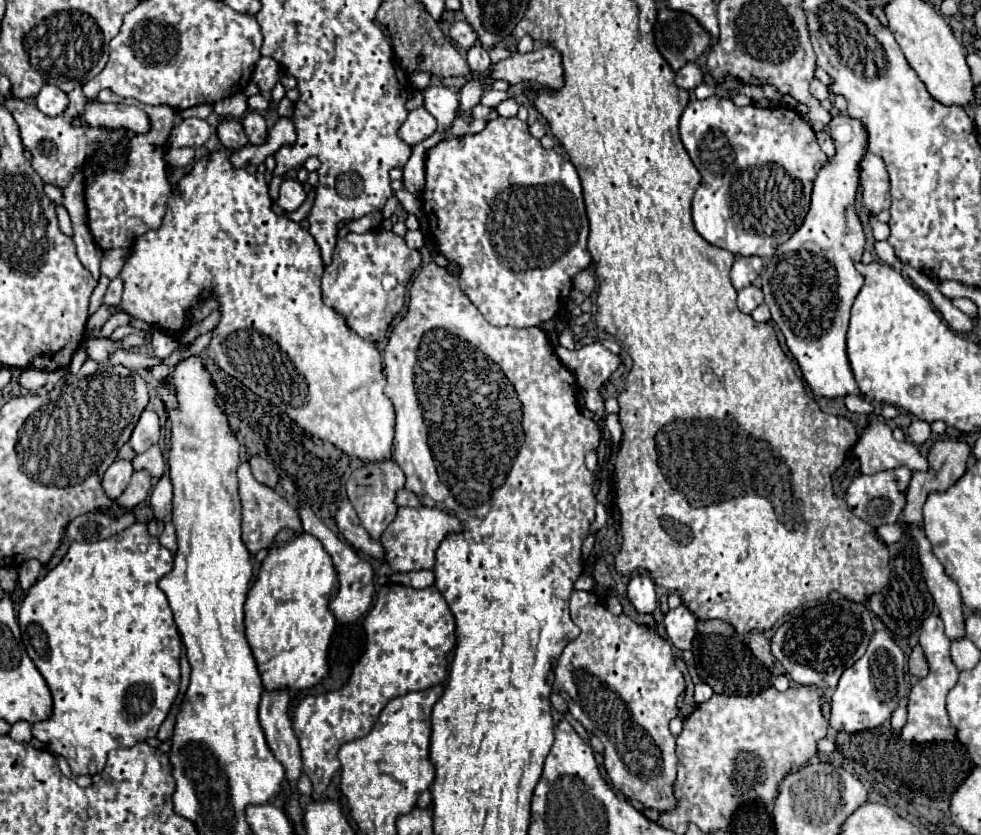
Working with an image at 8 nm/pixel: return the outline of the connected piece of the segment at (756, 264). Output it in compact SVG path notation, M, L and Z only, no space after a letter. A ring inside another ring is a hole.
M755 255L753 257L737 257L731 267L731 273L729 273L733 287L741 289L741 287L751 285L763 271L763 265L765 265L763 259L755 257Z

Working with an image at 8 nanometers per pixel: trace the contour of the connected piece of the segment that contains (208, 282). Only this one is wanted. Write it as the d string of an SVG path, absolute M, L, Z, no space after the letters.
M217 151L211 153L209 157L203 157L201 161L197 161L193 165L193 169L179 181L177 185L177 193L175 197L171 197L169 201L169 209L165 215L165 223L161 229L157 231L149 231L141 237L137 237L135 245L133 245L133 253L127 259L121 277L125 281L125 289L123 289L123 297L121 297L121 309L125 309L127 313L131 313L135 319L147 321L157 325L159 329L167 331L173 337L179 337L181 331L185 329L185 317L187 311L191 307L197 307L197 295L207 289L213 287L215 293L219 293L219 301L221 301L221 321L213 333L213 339L207 347L209 357L213 357L213 361L229 375L237 377L245 387L249 387L255 395L275 403L283 413L289 415L291 421L295 421L301 429L305 429L307 433L333 443L337 449L341 449L343 453L347 453L351 459L361 459L361 461L381 461L381 459L391 459L393 455L393 429L395 429L395 409L391 399L383 393L385 387L385 375L383 375L383 363L381 363L381 353L377 351L375 343L365 341L361 337L357 337L357 333L353 333L347 325L345 319L331 307L327 307L321 299L321 275L323 275L323 265L321 265L321 253L319 253L319 245L315 243L315 239L309 235L309 231L301 229L299 223L287 219L285 215L277 215L271 211L271 197L269 197L269 189L267 189L267 181L261 173L251 175L245 169L233 169L227 157L227 151Z

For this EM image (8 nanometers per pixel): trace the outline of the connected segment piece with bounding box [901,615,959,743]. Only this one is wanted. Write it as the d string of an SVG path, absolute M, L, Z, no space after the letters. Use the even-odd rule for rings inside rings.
M929 615L919 631L919 643L925 651L925 657L929 661L929 675L925 679L921 679L909 695L909 719L901 731L901 737L905 741L915 741L915 743L929 743L929 741L951 741L955 739L953 727L949 725L949 717L947 717L947 709L945 709L945 697L949 693L949 689L953 689L953 685L957 683L959 671L953 665L951 657L949 657L949 645L951 641L947 639L945 631L943 631L943 621L937 615Z

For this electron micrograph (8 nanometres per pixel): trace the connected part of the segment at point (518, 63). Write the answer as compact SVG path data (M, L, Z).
M551 45L539 47L527 55L521 55L519 51L515 51L507 59L493 63L489 77L493 81L503 79L509 85L515 85L521 81L535 81L551 89L561 89L563 85L561 55Z

